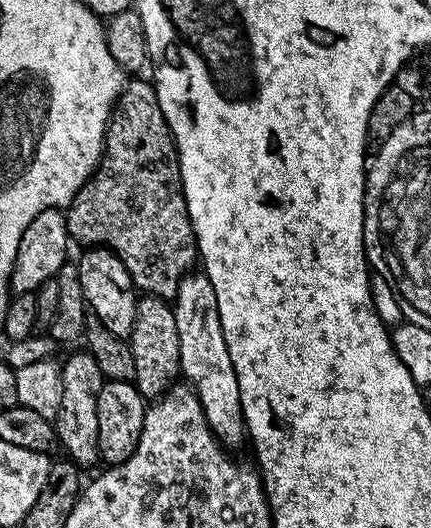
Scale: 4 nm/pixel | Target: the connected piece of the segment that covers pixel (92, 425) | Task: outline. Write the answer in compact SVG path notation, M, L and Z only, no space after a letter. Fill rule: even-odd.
M88 350L74 352L62 365L62 393L58 416L53 420L54 434L60 448L65 455L78 465L79 469L86 470L100 460L100 425L96 419L96 402L104 383L100 366L96 366L96 358Z

